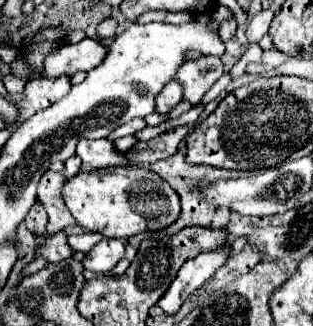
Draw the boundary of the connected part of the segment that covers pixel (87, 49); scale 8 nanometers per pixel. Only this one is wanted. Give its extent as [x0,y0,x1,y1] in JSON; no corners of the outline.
[42,38,106,78]

